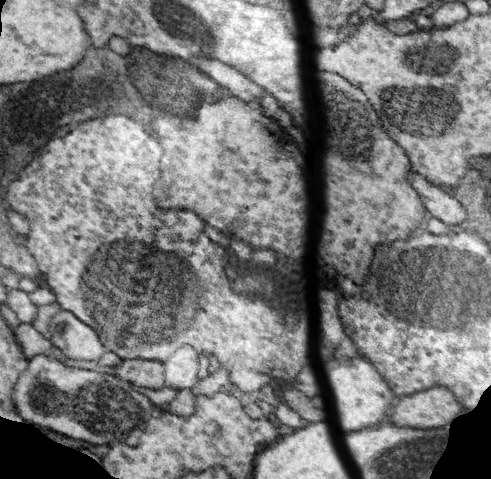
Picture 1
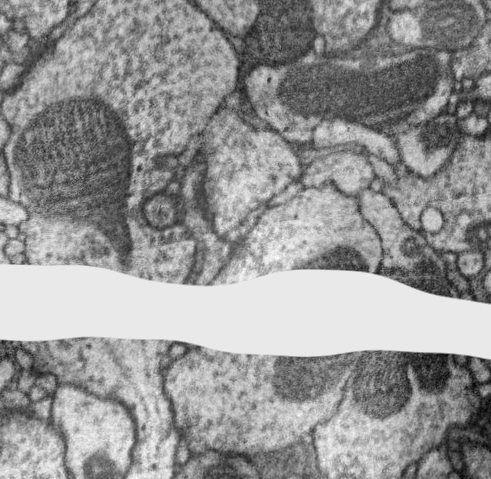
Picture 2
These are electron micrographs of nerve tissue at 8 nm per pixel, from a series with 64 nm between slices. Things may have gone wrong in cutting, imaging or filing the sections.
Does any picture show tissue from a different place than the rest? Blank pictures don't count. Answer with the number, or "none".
none

